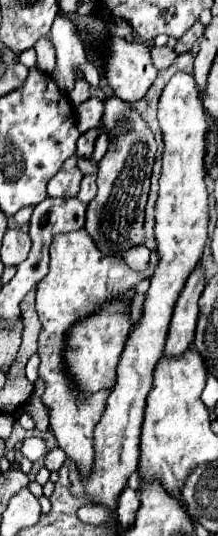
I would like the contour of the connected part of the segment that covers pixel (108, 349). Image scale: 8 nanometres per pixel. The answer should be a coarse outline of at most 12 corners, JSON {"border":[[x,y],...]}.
{"border":[[129,299],[69,331],[65,365],[79,391],[115,385]]}

